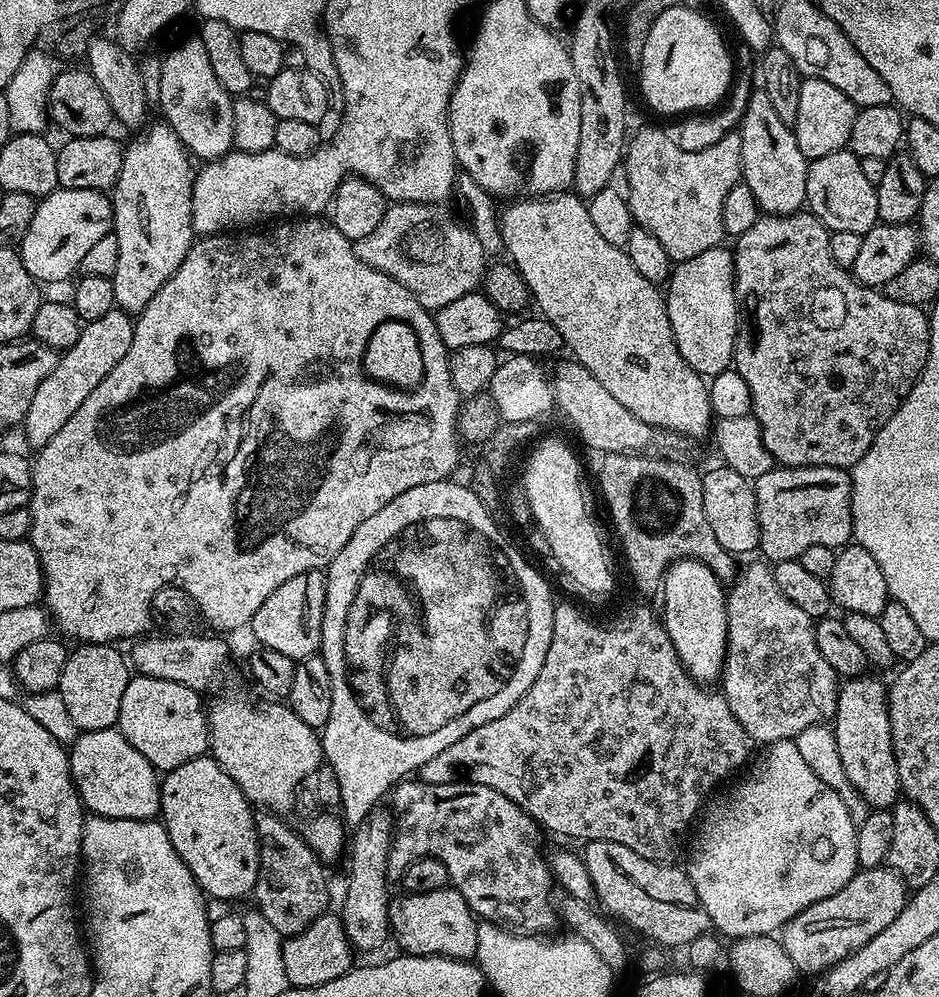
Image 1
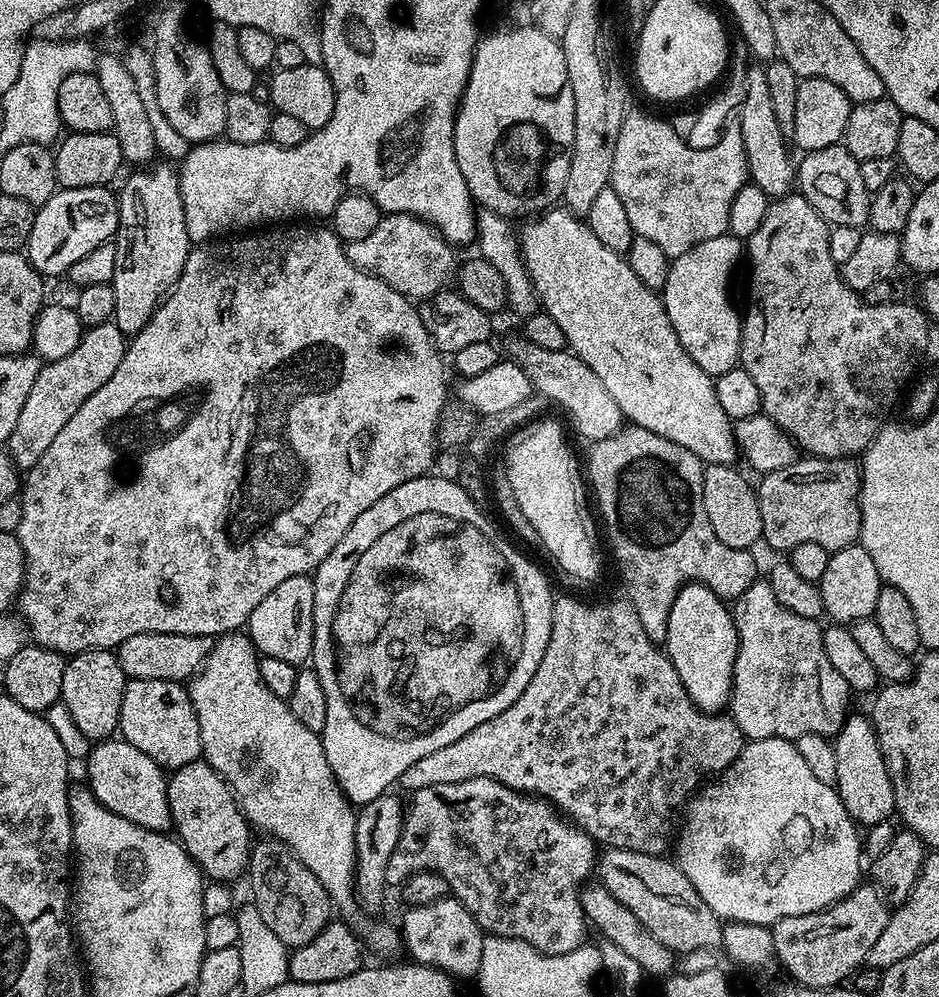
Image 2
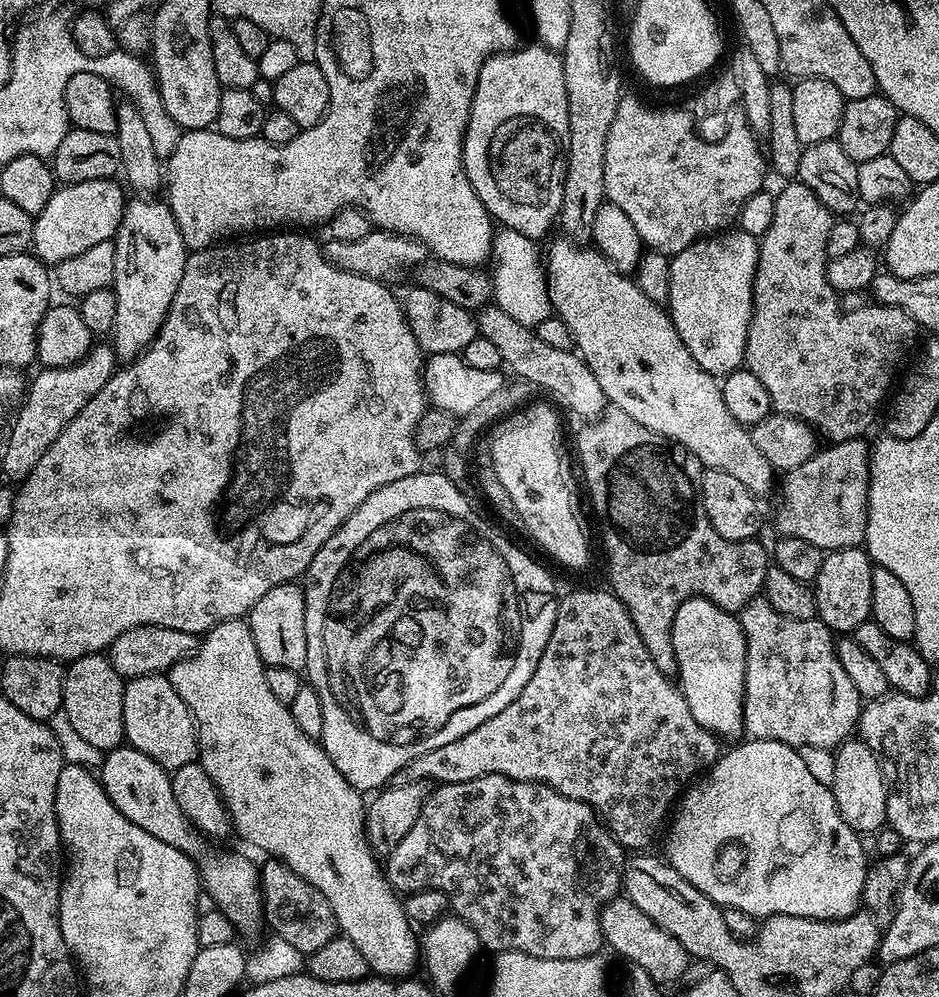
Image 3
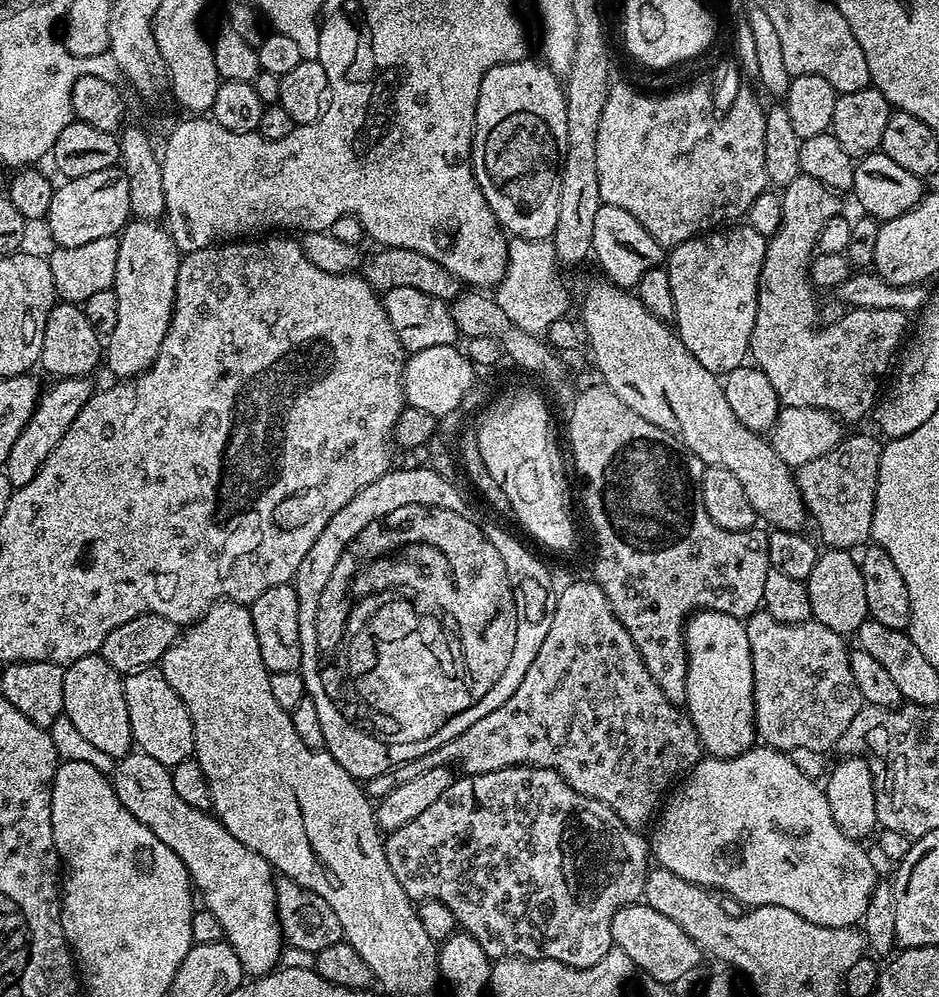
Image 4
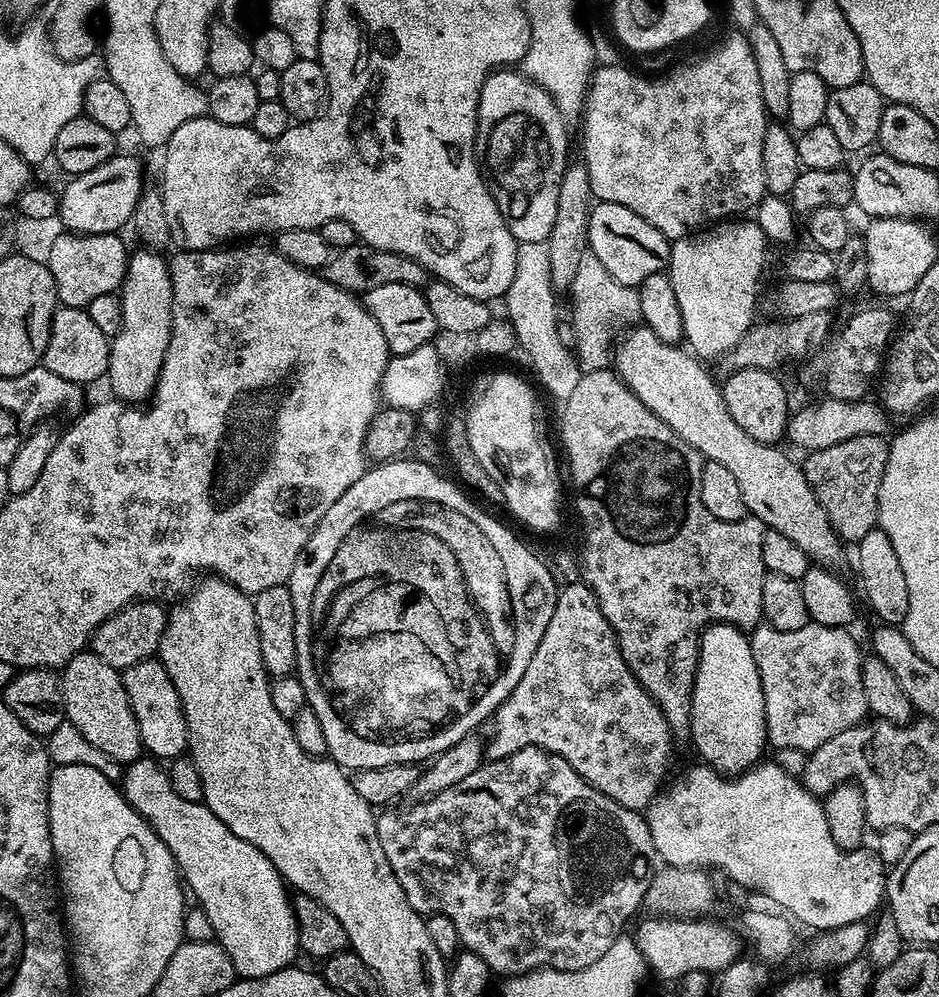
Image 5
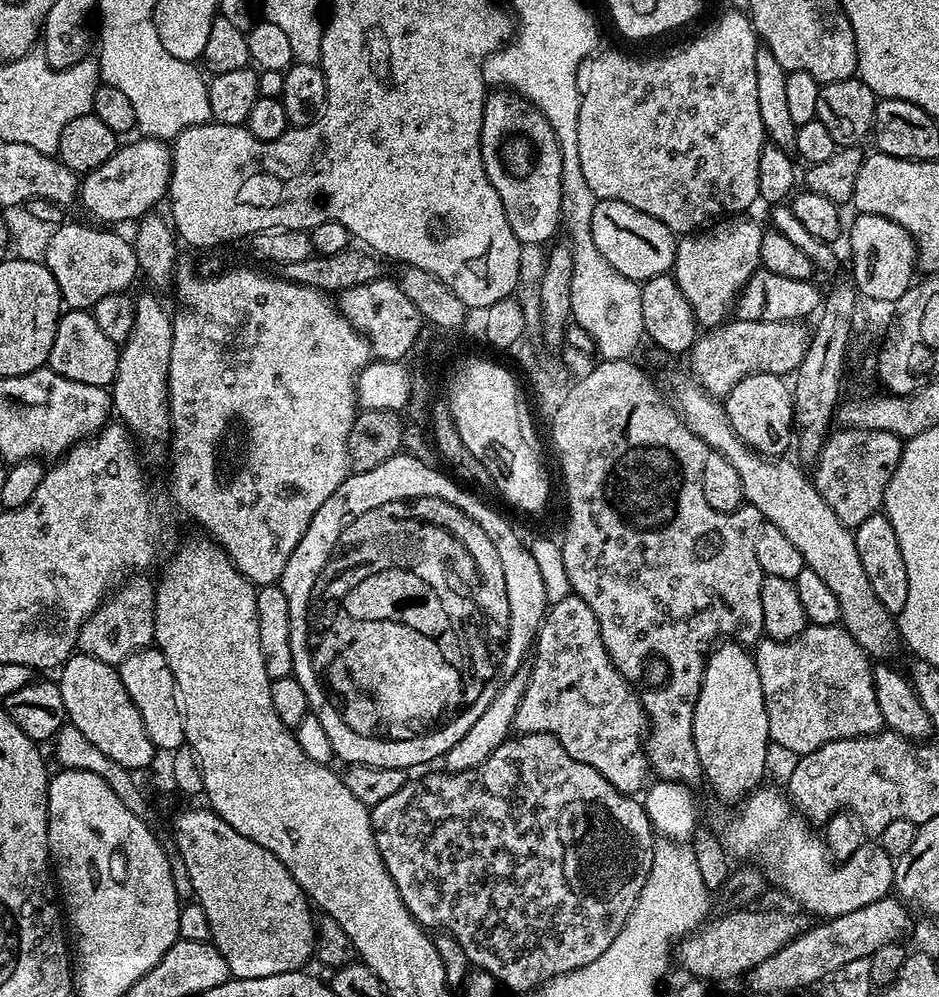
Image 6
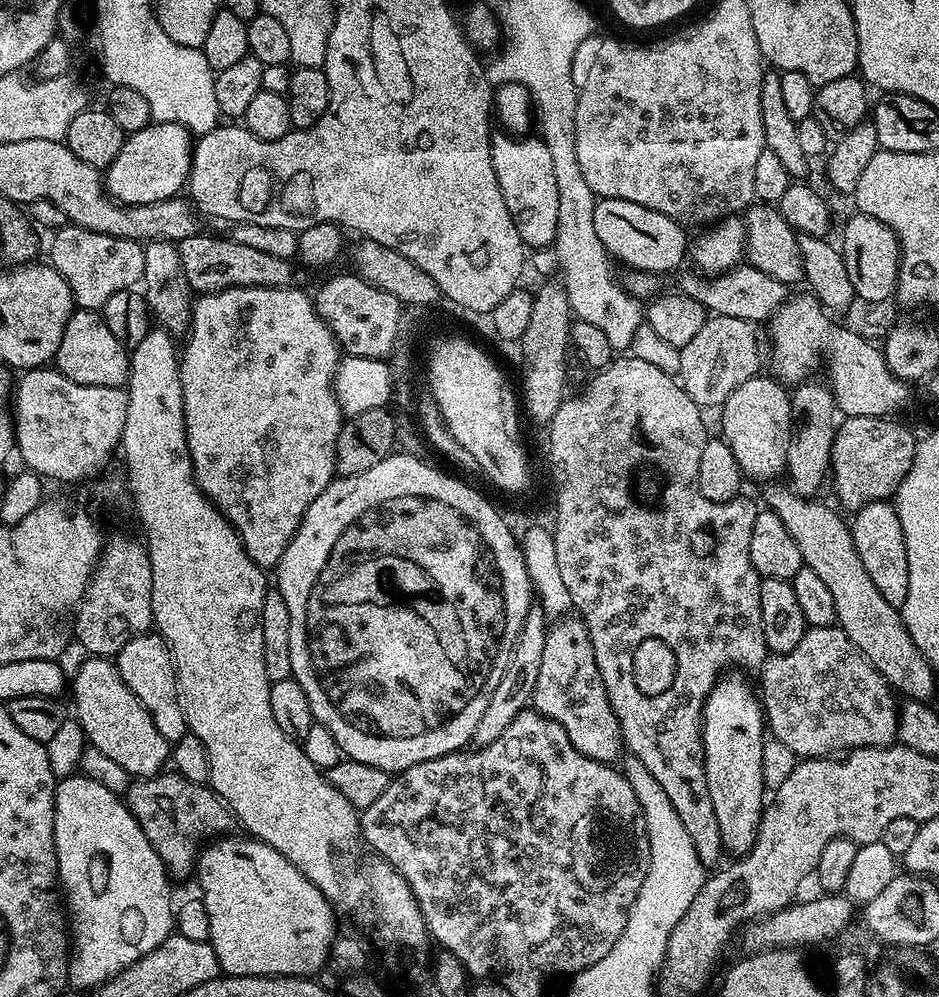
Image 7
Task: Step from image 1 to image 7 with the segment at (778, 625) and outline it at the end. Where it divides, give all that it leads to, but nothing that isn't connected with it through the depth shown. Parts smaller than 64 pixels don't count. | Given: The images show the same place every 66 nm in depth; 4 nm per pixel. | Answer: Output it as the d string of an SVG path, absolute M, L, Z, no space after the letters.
M838 626L809 628L802 638L802 642L798 642L798 646L794 646L794 650L790 650L786 654L769 655L768 659L764 662L764 667L759 669L758 676L760 676L760 688L758 684L758 692L762 697L767 731L770 733L771 739L790 746L790 750L797 758L828 758L833 754L843 754L854 748L887 748L889 744L896 740L898 702L897 699L895 701L892 698L892 696L894 697L893 689L889 688L888 683L882 678L879 670L857 650L854 642L850 642L850 638L846 638L846 634Z

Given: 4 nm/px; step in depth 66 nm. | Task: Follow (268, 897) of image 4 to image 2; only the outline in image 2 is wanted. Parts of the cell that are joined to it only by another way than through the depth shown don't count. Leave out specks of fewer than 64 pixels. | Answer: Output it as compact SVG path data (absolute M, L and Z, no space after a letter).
M109 738L93 743L86 757L86 787L104 808L152 832L167 833L172 828L165 769L159 768L138 746L130 746L123 738Z

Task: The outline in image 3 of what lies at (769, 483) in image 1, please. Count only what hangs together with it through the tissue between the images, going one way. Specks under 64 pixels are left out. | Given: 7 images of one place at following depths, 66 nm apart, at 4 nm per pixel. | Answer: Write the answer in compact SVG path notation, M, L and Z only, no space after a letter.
M867 439L847 440L838 444L829 443L828 448L821 447L802 466L794 466L783 473L784 481L779 481L778 492L784 499L780 508L780 521L777 533L790 538L803 538L805 542L814 542L814 546L823 548L825 553L839 548L859 548L864 543L866 522L868 521L868 491L870 490L870 444Z

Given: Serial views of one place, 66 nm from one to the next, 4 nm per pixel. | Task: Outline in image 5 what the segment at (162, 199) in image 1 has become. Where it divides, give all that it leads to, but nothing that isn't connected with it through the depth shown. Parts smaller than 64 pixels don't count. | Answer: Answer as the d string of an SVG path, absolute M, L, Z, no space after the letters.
M156 250L139 251L136 253L133 251L129 255L128 269L125 270L123 285L118 292L122 302L122 330L118 330L118 334L111 337L106 373L106 384L112 387L111 395L115 399L134 405L147 401L156 391L156 383L172 337L172 276L168 272L168 260L160 257L163 255Z

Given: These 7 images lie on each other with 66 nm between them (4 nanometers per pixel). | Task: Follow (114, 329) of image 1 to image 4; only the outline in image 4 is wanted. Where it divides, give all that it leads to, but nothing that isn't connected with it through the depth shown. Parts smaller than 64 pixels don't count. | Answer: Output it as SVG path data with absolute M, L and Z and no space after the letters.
M70 376L57 379L49 388L47 385L41 391L40 401L36 403L34 414L30 414L30 422L26 422L22 434L18 434L18 438L14 438L14 446L10 446L10 454L2 465L2 475L10 478L13 489L26 486L26 482L31 482L34 474L38 474L38 470L42 470L42 466L46 462L46 458L50 458L54 446L58 446L58 442L62 442L62 434L66 434L66 430L70 430L74 418L78 418L78 410L82 410L82 406L86 406L86 402L92 397L94 391L92 382L91 379L83 376Z

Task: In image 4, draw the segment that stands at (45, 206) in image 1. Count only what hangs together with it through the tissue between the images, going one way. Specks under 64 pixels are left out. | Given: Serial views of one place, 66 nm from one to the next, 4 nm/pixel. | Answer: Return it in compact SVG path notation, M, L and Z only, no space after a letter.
M123 167L98 170L95 174L86 174L86 178L65 179L63 183L53 191L46 217L53 245L61 248L83 246L94 239L116 236L132 216L130 186Z

